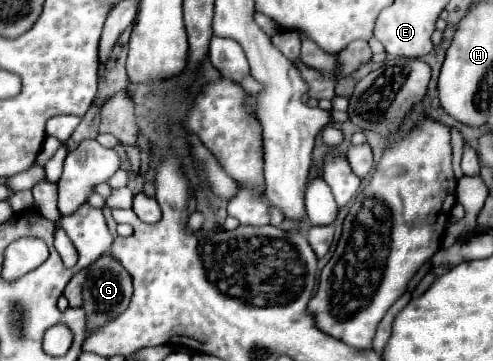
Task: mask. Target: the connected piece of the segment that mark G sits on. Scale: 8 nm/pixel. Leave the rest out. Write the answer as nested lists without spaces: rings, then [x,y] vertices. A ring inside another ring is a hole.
[[[108,254],[98,258],[84,284],[84,312],[88,314],[88,332],[116,318],[128,308],[132,296],[130,274]]]

